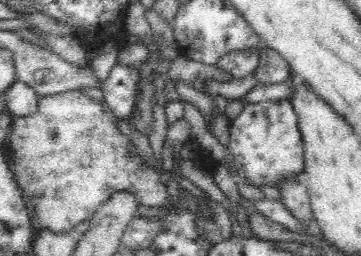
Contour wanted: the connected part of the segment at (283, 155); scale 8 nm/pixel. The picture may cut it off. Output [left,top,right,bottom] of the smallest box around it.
[225,99,305,188]

